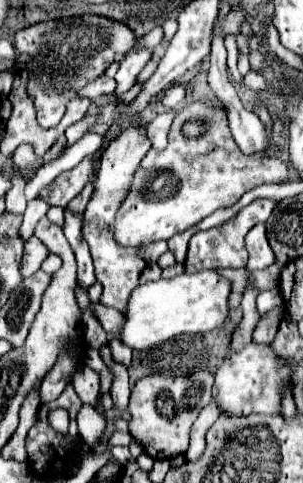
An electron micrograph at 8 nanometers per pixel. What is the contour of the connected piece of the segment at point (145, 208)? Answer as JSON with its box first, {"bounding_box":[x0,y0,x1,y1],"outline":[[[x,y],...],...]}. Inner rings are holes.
{"bounding_box":[115,101,287,247],"outline":[[[195,101],[193,105],[189,105],[187,109],[183,109],[171,127],[169,133],[169,145],[163,151],[151,149],[145,155],[145,161],[141,161],[141,165],[137,167],[135,175],[133,175],[133,183],[131,189],[125,197],[125,201],[121,203],[117,217],[115,217],[115,241],[123,247],[141,247],[141,245],[149,245],[153,241],[159,239],[171,239],[173,235],[197,225],[201,219],[205,219],[207,215],[211,215],[213,211],[221,209],[221,207],[229,207],[235,205],[245,191],[263,185],[263,183],[281,183],[287,177],[287,163],[269,157],[269,155],[243,155],[237,147],[237,143],[231,137],[231,131],[227,127],[227,115],[221,109],[215,109],[211,105],[199,103]],[[191,119],[199,119],[199,121],[207,121],[207,133],[199,135],[199,137],[187,137],[183,135],[183,125]],[[147,159],[155,159],[155,171],[147,171],[147,167],[151,167],[151,163],[147,163]]]}

